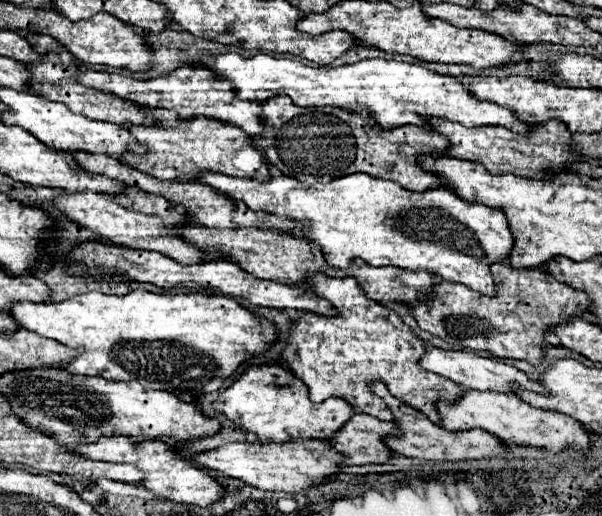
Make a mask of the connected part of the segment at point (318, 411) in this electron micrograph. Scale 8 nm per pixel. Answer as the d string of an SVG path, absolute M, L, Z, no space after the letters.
M278 363L250 365L214 403L212 407L224 413L242 431L252 433L258 441L290 441L290 439L330 439L352 415L354 409L344 399L326 399L312 403L308 387L286 367Z

